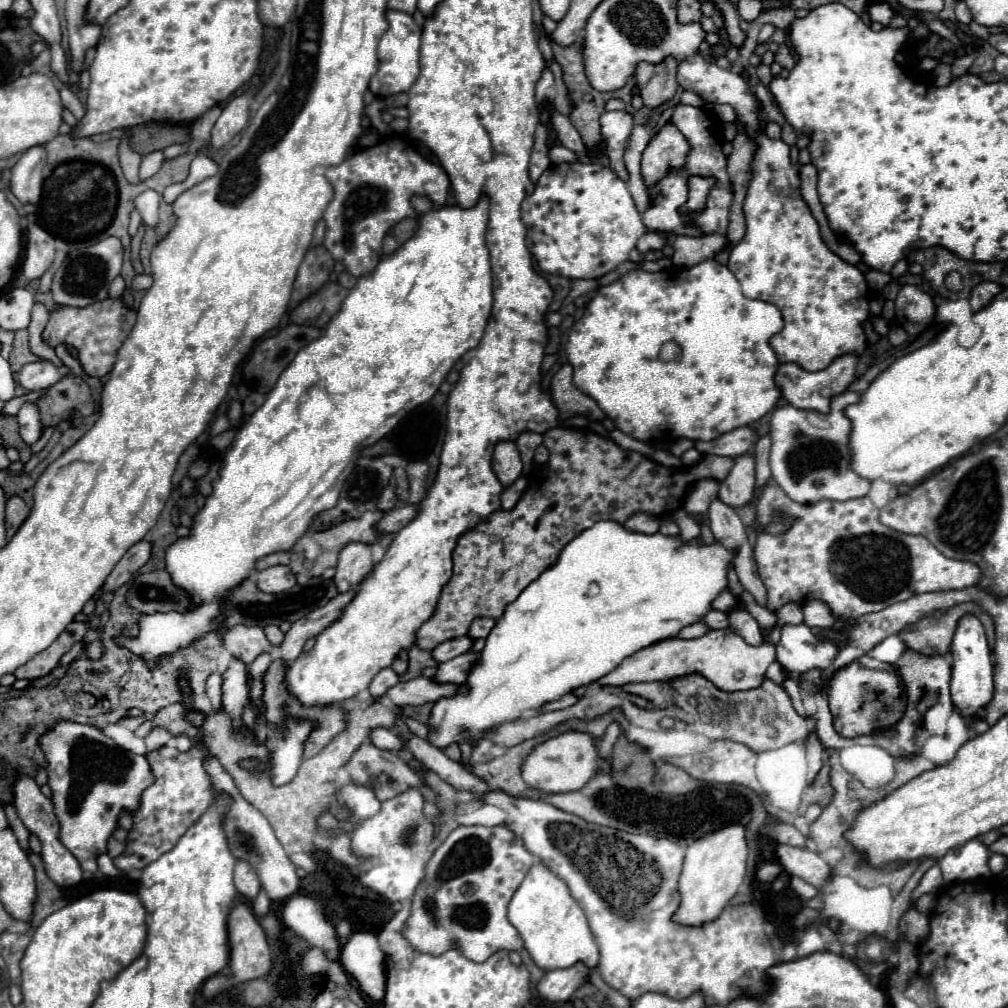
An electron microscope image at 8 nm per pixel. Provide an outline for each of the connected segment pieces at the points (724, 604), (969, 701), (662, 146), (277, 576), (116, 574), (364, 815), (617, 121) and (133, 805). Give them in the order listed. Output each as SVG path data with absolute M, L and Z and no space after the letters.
M727 588L727 590L723 590L723 594L719 594L719 598L715 598L713 608L715 608L715 610L723 610L723 612L727 612L731 606L735 606L735 596L733 596L731 590Z
M965 616L957 624L957 632L951 644L953 668L951 668L951 700L955 708L961 712L965 724L975 724L979 720L979 712L993 698L993 664L991 650L987 646L985 630L975 616Z
M671 122L665 124L643 152L641 174L645 184L653 186L669 172L669 168L683 166L687 152L689 144L683 134Z
M271 566L257 574L255 584L267 594L281 594L291 590L291 586L295 586L297 580L289 566Z
M141 540L141 542L137 542L135 546L131 546L129 552L117 562L117 566L113 568L113 572L111 572L109 578L105 580L103 590L105 590L105 592L113 592L113 590L117 590L119 586L127 584L127 582L135 576L135 572L149 562L149 558L151 558L151 546L153 546L153 544L147 542L147 540Z
M347 784L339 790L341 798L345 800L345 806L353 812L353 818L363 822L379 812L381 802L377 802L375 794L367 786L357 786L357 784Z
M623 110L619 112L605 112L601 116L601 132L607 144L607 156L611 160L611 168L621 180L627 180L627 170L623 164L623 152L631 134L633 122L631 116Z
M57 722L51 730L39 736L39 746L47 760L47 784L53 792L53 806L55 816L59 820L59 840L81 864L81 870L85 872L97 872L97 858L101 854L107 854L107 842L113 836L113 832L119 826L119 814L121 810L127 810L127 814L133 814L139 808L139 798L151 782L155 782L155 774L151 774L151 764L145 756L137 756L129 750L119 748L111 738L107 738L99 728L85 726L77 722Z

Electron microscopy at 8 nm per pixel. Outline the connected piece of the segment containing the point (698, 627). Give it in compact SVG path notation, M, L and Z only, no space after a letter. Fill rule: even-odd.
M697 622L697 624L685 626L685 628L683 628L683 630L677 634L677 638L685 638L685 640L689 640L689 638L699 638L699 636L703 636L707 630L709 630L709 628L707 628L705 624Z

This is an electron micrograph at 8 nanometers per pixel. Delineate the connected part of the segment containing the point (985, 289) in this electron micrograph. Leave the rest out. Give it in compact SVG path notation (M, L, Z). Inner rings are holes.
M981 282L981 284L977 284L975 288L973 288L973 292L971 292L971 308L973 308L973 312L979 312L979 310L983 310L985 306L989 306L991 302L993 302L993 298L1001 292L1003 288L999 286L999 284L995 284L995 282Z

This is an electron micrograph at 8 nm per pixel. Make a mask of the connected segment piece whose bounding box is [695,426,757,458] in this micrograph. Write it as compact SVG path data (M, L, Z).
M749 426L735 428L721 438L715 438L711 442L695 442L695 448L701 454L717 454L717 456L733 456L737 458L739 454L747 454L753 450L757 442L757 434Z

